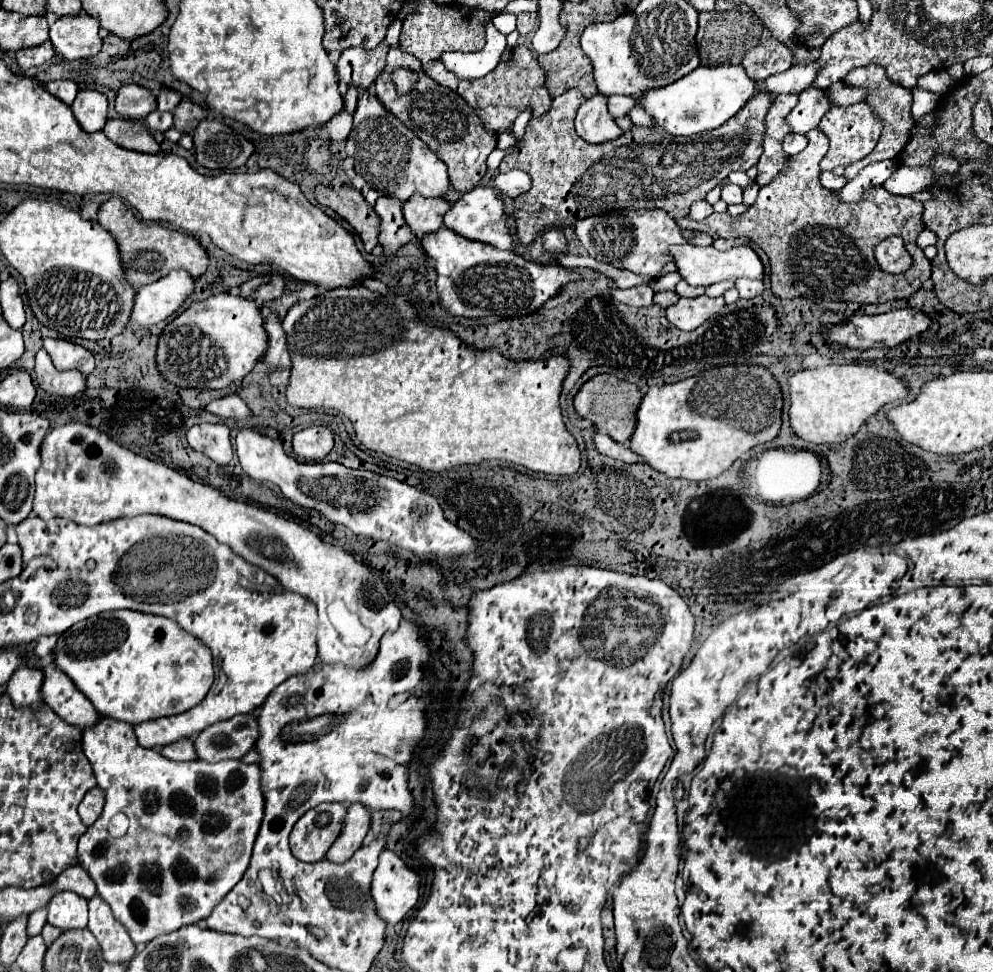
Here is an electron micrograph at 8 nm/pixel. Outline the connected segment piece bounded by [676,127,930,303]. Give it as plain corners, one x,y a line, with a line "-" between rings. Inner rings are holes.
814,127
806,133
808,147
800,151
798,155
790,155
784,161
784,169
758,193
758,201
742,215
730,217
728,213
712,213
708,219
694,221
690,217
680,217
676,223
680,227
690,227
708,235
720,235
720,237
748,237
756,245
760,245
766,255
770,257
772,275
770,285
772,291
778,297
818,297
818,299
830,299
830,301
856,301
856,303
886,303
894,299
904,299
914,295
924,281
930,279
930,261
924,257
922,261
922,249
918,247
916,239
922,233
922,203
914,201
910,197
890,195
884,187
872,187
864,193
864,199
860,203
842,203
836,199
836,195
828,189
824,189
818,181
820,175
820,161
828,151
828,137
822,133
820,127
-
898,235
904,239
904,247
912,255
912,267
904,273
892,275
880,269
874,247
892,237

